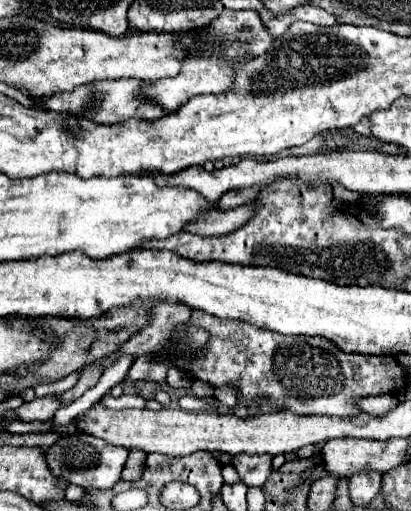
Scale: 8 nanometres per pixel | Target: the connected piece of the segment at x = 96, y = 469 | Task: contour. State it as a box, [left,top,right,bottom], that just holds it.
[46,431,128,491]

